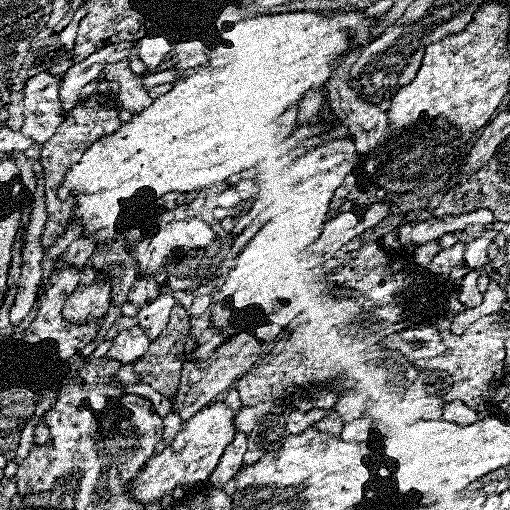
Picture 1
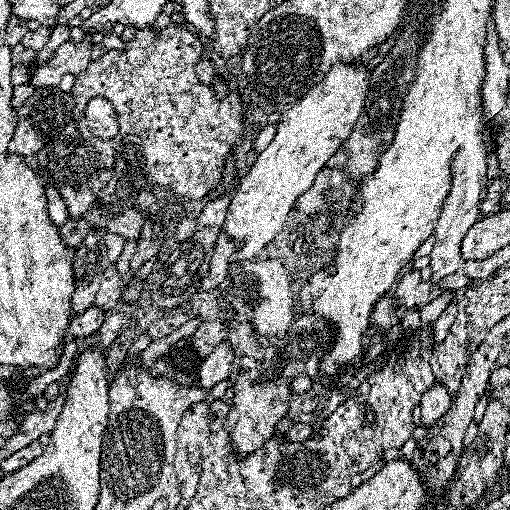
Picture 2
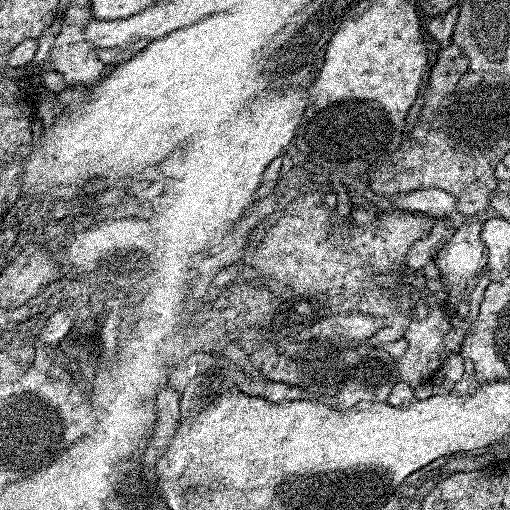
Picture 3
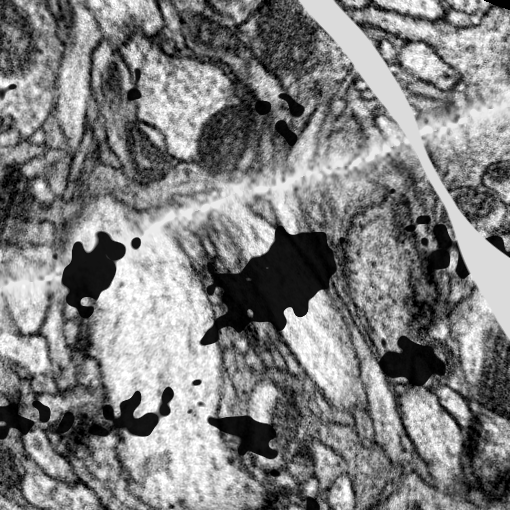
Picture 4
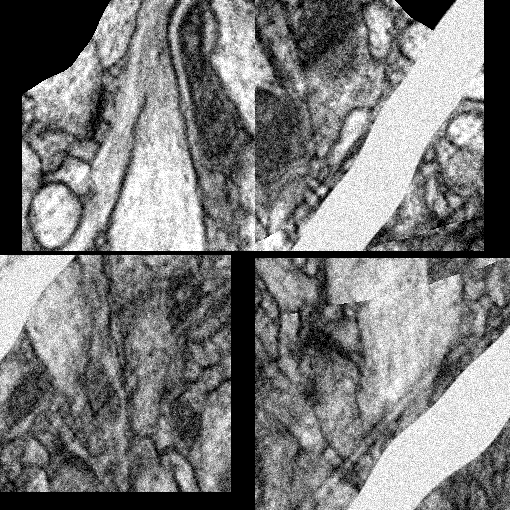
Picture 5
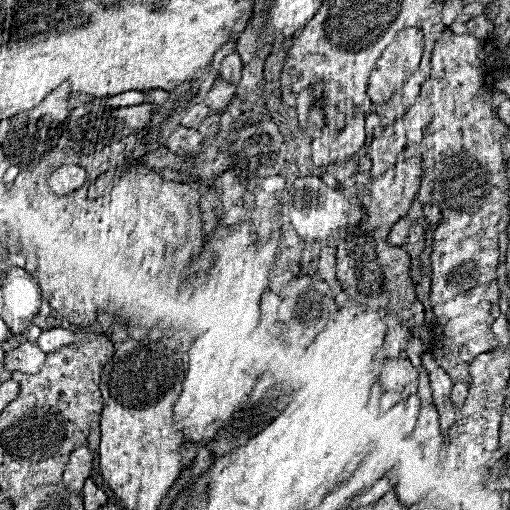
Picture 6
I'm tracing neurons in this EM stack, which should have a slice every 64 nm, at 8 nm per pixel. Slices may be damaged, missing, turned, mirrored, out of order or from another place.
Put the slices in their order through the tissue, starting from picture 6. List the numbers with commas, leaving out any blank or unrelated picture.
6, 2, 3, 5, 1, 4

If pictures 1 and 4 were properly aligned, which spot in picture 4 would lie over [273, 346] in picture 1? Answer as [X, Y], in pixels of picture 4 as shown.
[368, 338]

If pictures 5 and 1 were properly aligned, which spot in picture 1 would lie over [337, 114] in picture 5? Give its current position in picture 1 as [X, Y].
[477, 197]

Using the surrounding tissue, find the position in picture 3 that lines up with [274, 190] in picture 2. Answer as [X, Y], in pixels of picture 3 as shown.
[216, 182]

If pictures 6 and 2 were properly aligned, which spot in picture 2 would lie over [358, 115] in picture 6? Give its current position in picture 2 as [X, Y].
[205, 381]

